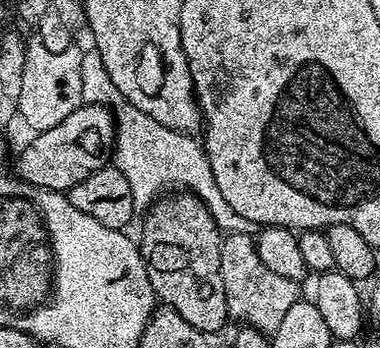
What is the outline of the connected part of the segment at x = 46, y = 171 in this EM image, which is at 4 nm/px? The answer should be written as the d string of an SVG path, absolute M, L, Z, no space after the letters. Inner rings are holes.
M85 103L57 127L36 133L33 138L18 159L17 174L31 185L66 193L74 183L82 183L86 175L94 175L94 171L109 164L116 143L114 113L105 106Z

